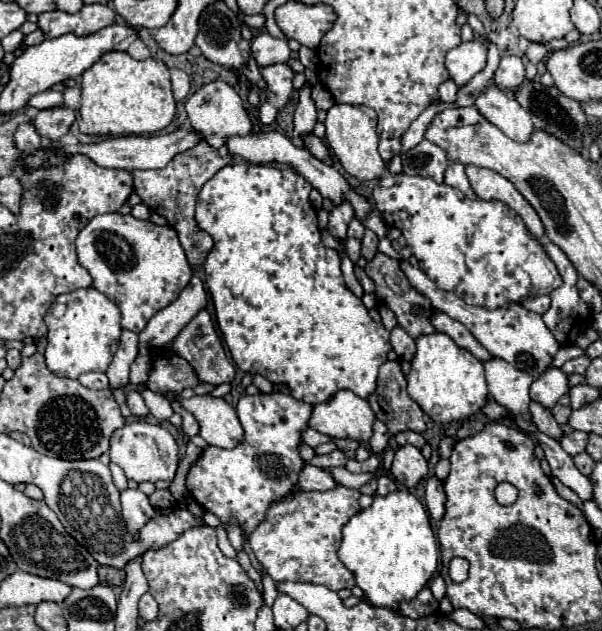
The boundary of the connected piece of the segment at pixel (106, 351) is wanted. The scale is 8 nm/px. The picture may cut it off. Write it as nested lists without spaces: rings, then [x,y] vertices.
[[[94,287],[76,289],[60,295],[48,309],[44,323],[48,327],[48,345],[44,351],[46,365],[52,373],[68,379],[78,379],[82,373],[106,371],[120,341],[120,309]]]

